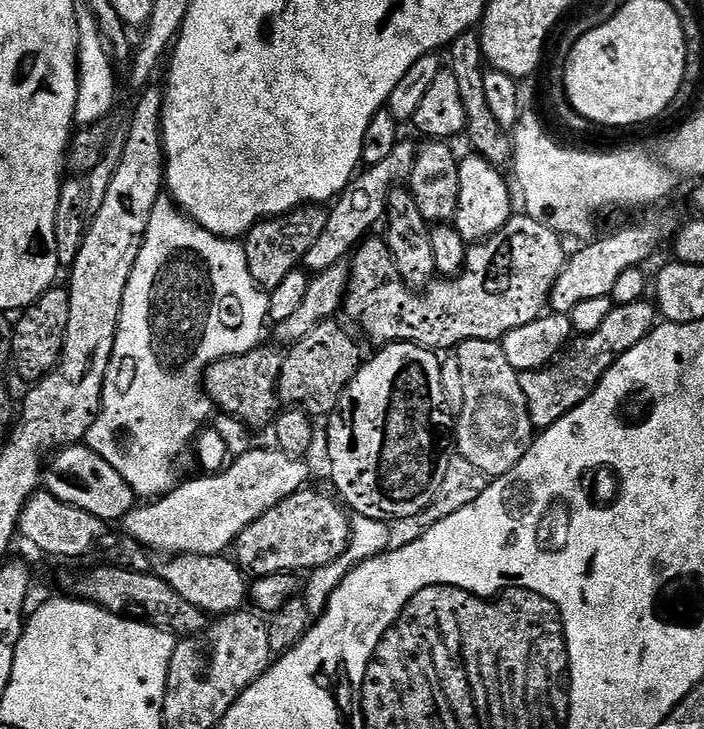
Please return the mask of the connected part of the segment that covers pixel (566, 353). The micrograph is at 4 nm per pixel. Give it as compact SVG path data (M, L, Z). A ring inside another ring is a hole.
M645 298L629 304L618 304L606 314L602 324L593 333L577 335L568 347L545 368L520 373L522 394L526 394L526 406L533 429L543 430L554 426L570 410L574 410L598 386L598 382L642 338L646 338L658 324L658 309L651 299Z

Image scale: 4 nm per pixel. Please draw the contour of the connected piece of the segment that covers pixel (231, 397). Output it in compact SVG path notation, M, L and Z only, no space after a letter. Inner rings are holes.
M264 347L251 348L241 356L228 356L204 371L204 391L212 399L213 405L223 415L238 418L249 430L264 428L267 424L269 427L278 415L276 387L284 356L279 347Z

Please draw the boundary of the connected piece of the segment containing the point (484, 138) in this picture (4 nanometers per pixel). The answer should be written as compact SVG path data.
M477 29L464 31L450 44L446 50L448 70L457 79L458 90L461 91L464 116L467 118L465 135L469 139L477 155L497 166L507 165L511 161L512 141L509 133L495 121L490 106L486 101L486 90L483 89L484 63L481 54L480 33Z

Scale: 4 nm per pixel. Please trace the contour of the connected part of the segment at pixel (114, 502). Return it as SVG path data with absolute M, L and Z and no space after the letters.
M84 444L55 451L45 463L42 482L59 501L109 522L121 521L136 506L136 495L131 486L105 459Z

